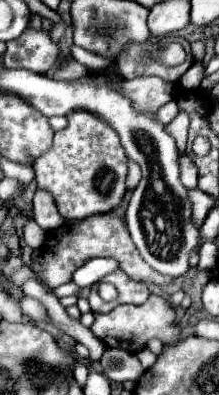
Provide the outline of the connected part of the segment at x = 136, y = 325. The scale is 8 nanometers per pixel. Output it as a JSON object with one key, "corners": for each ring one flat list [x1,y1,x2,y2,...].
{"corners":[[149,295,149,299,141,305,117,305,109,313,95,313,93,335,109,347,121,347,135,353,137,349,143,349,145,343,153,337,161,339,165,345,175,343,179,339,179,327,175,323,175,311,167,303,167,299,159,295]]}

